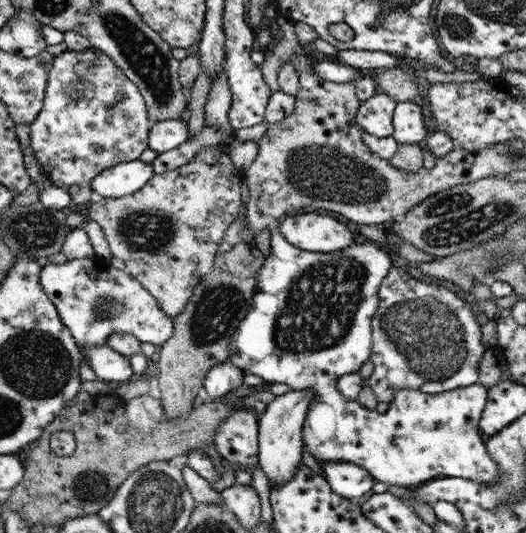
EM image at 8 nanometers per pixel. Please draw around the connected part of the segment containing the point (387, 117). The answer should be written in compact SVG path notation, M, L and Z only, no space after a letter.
M378 91L370 99L361 102L355 115L360 129L376 137L393 134L393 113L397 101L390 94Z

